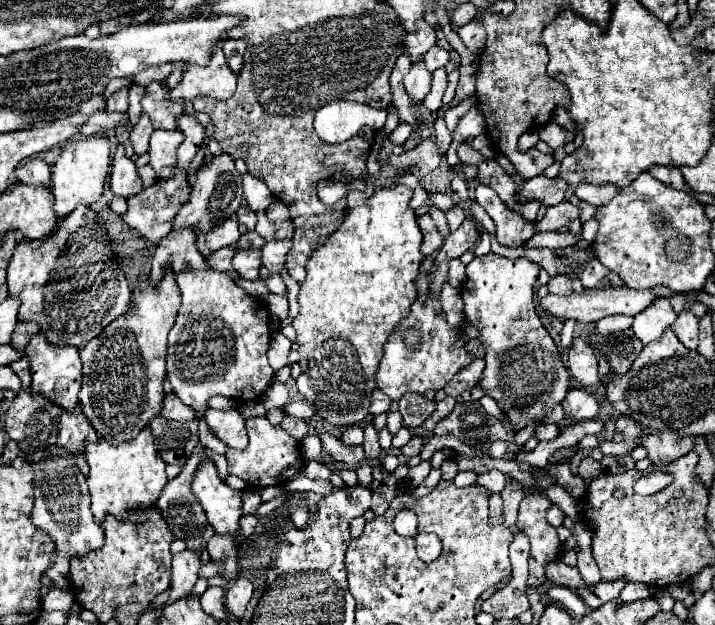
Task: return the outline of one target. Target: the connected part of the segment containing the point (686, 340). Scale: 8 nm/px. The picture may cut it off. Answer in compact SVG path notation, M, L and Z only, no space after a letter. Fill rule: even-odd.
M685 309L685 311L681 311L681 313L677 315L677 321L671 325L671 329L673 329L675 335L677 335L677 339L679 339L687 349L697 349L697 333L699 333L697 321L699 321L699 319L697 319L689 309Z

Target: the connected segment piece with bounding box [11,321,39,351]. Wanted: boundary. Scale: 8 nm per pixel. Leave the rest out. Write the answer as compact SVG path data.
M17 323L15 331L13 331L13 339L11 339L11 345L15 345L19 351L23 351L31 339L31 335L35 335L39 331L39 325L35 323Z

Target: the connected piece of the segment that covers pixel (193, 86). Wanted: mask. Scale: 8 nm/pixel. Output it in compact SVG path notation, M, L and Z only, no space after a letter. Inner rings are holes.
M213 47L209 65L199 67L185 63L181 81L171 89L171 98L183 103L194 101L199 95L209 95L215 99L229 99L235 91L237 75L227 67L221 47Z

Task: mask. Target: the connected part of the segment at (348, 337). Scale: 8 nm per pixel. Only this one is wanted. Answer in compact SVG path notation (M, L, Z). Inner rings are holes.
M395 185L395 187L383 187L379 191L375 191L373 195L365 195L363 191L349 191L347 193L347 207L343 211L343 221L339 223L339 229L335 229L333 233L329 233L329 237L311 253L309 261L307 261L307 277L301 283L299 289L299 315L293 319L293 329L297 333L297 343L299 343L299 365L303 369L303 373L297 379L297 389L303 397L307 397L311 403L315 403L319 407L319 415L333 425L333 415L369 415L367 407L369 407L369 397L371 391L375 389L375 381L373 381L373 373L377 371L379 359L383 357L383 343L387 341L387 337L391 335L393 327L407 317L411 303L417 297L417 289L415 289L415 277L419 271L419 265L423 261L423 253L419 251L421 245L421 229L417 225L417 215L415 211L409 207L409 201L413 197L413 191L405 185Z

